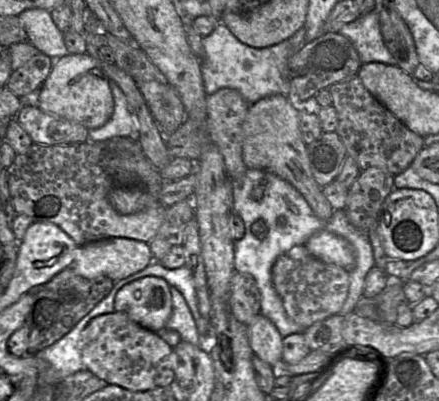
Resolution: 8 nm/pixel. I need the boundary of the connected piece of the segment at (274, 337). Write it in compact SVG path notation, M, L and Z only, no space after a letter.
M259 314L248 326L248 336L253 354L274 366L282 361L282 336L276 326Z

